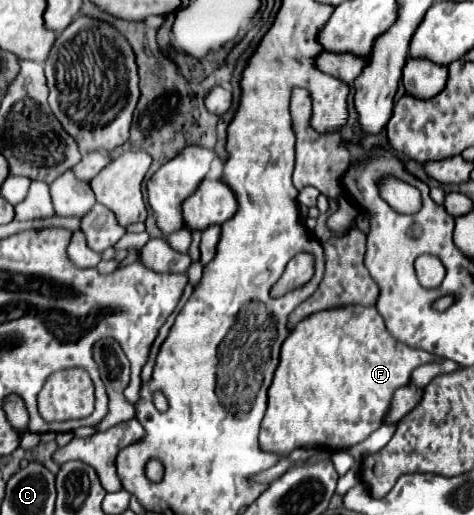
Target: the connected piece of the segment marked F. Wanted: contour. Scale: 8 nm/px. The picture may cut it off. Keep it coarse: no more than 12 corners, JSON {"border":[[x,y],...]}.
{"border":[[377,308],[301,320],[281,348],[261,450],[329,450],[379,428],[437,356]]}

